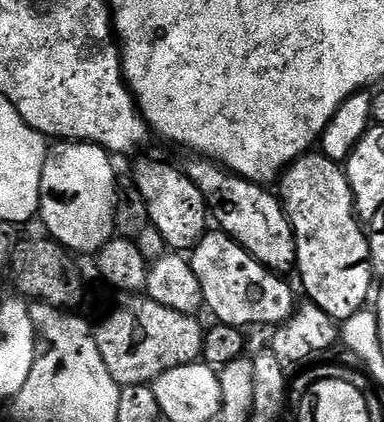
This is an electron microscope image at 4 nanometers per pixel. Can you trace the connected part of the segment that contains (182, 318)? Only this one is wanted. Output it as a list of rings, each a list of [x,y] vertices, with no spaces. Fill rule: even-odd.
[[[113,291],[105,299],[105,312],[102,313],[101,320],[95,323],[95,334],[103,365],[107,365],[111,377],[121,387],[140,383],[152,384],[165,370],[196,362],[204,354],[205,329],[198,321],[196,316],[176,313],[173,309],[159,305],[159,301],[150,299],[148,294]]]

